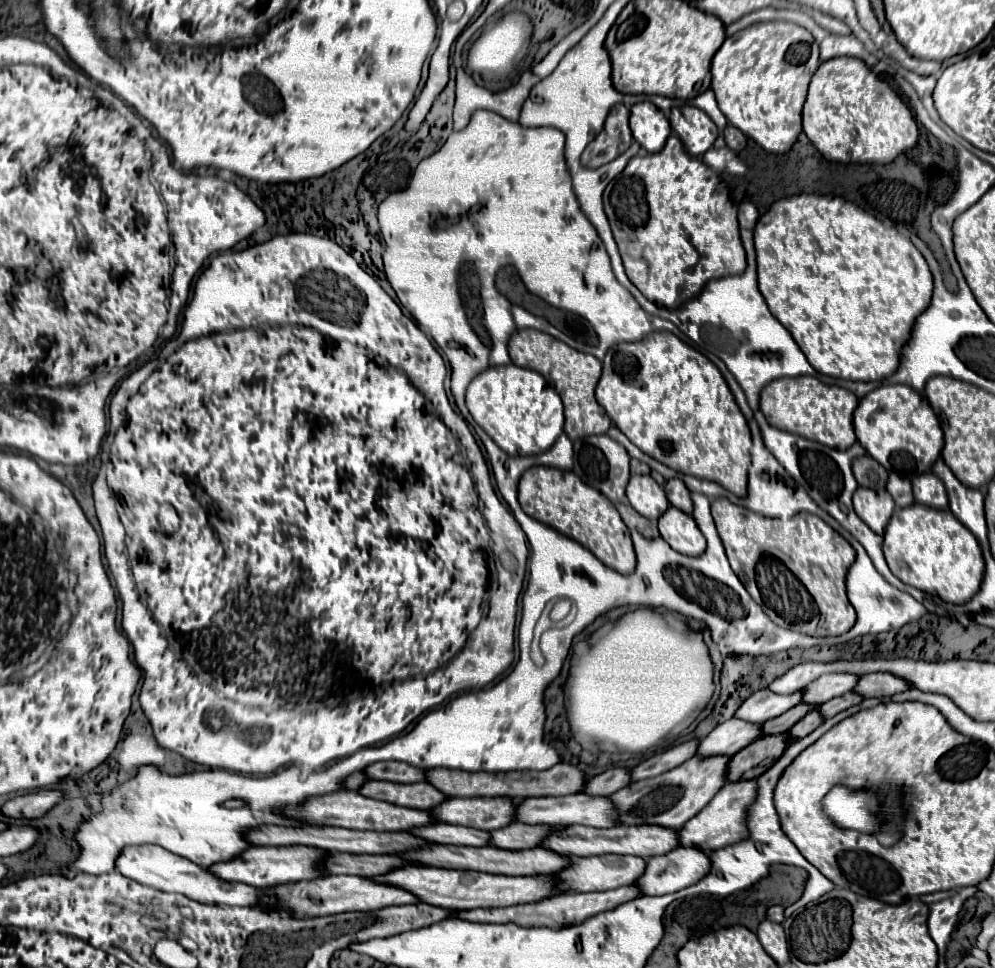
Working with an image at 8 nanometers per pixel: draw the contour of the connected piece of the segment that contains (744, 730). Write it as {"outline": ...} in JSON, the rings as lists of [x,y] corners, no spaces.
{"outline":[[[730,718],[718,724],[706,738],[700,740],[696,756],[710,758],[710,756],[730,756],[742,750],[758,738],[758,726],[750,722],[742,722],[738,718]]]}

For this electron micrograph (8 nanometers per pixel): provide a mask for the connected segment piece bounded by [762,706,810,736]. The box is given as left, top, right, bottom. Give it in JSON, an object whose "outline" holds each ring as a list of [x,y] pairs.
{"outline":[[[794,706],[794,710],[788,710],[786,714],[772,718],[770,722],[762,724],[762,736],[766,734],[784,734],[790,730],[790,726],[794,726],[794,722],[798,722],[806,712],[810,712],[810,706]]]}

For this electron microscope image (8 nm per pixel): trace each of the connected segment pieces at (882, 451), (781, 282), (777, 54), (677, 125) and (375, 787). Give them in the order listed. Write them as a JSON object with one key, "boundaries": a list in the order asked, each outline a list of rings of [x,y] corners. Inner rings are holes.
{"boundaries":[[[[906,384],[880,386],[880,388],[868,392],[864,398],[860,398],[858,408],[854,410],[854,430],[856,430],[858,442],[864,446],[864,450],[874,460],[878,460],[888,472],[896,470],[898,474],[904,474],[906,478],[914,478],[918,474],[928,472],[930,466],[940,456],[942,446],[944,446],[944,434],[942,434],[940,422],[938,422],[936,414],[932,412],[930,404],[926,402],[926,398],[920,392],[916,392],[914,388],[910,388]]],[[[798,194],[798,196],[790,196],[790,198],[772,202],[768,212],[758,218],[758,224],[754,226],[754,248],[756,248],[756,264],[758,264],[758,288],[764,296],[770,312],[792,334],[792,338],[796,340],[800,350],[806,354],[808,362],[814,366],[816,372],[834,376],[834,378],[844,378],[844,380],[860,380],[860,382],[874,382],[874,380],[882,380],[882,378],[888,378],[890,374],[894,374],[894,370],[898,368],[898,362],[900,362],[900,350],[902,350],[904,342],[910,338],[912,324],[914,324],[916,316],[922,310],[926,310],[926,306],[930,304],[932,288],[934,288],[932,274],[926,266],[926,260],[922,258],[922,254],[914,248],[914,244],[906,236],[898,234],[894,228],[886,228],[882,220],[874,218],[872,214],[866,214],[864,210],[858,210],[858,206],[854,206],[852,202],[848,202],[844,198],[830,196],[830,194],[826,194],[826,196]]],[[[760,22],[724,40],[724,44],[720,46],[711,62],[711,89],[716,92],[718,106],[732,126],[740,128],[766,152],[782,154],[792,148],[798,134],[802,132],[804,98],[818,64],[820,64],[818,44],[808,30],[792,22]]],[[[684,106],[682,112],[676,112],[676,108],[672,108],[670,124],[692,156],[702,156],[708,148],[712,148],[718,136],[716,124],[710,120],[710,116],[694,106]]],[[[368,780],[358,790],[362,796],[382,800],[418,810],[429,810],[437,806],[446,798],[442,792],[434,790],[428,782],[416,782],[416,784],[396,784],[396,782]]]]}

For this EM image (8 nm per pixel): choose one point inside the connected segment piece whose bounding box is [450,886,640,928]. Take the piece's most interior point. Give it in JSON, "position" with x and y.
{"position":[568,909]}

